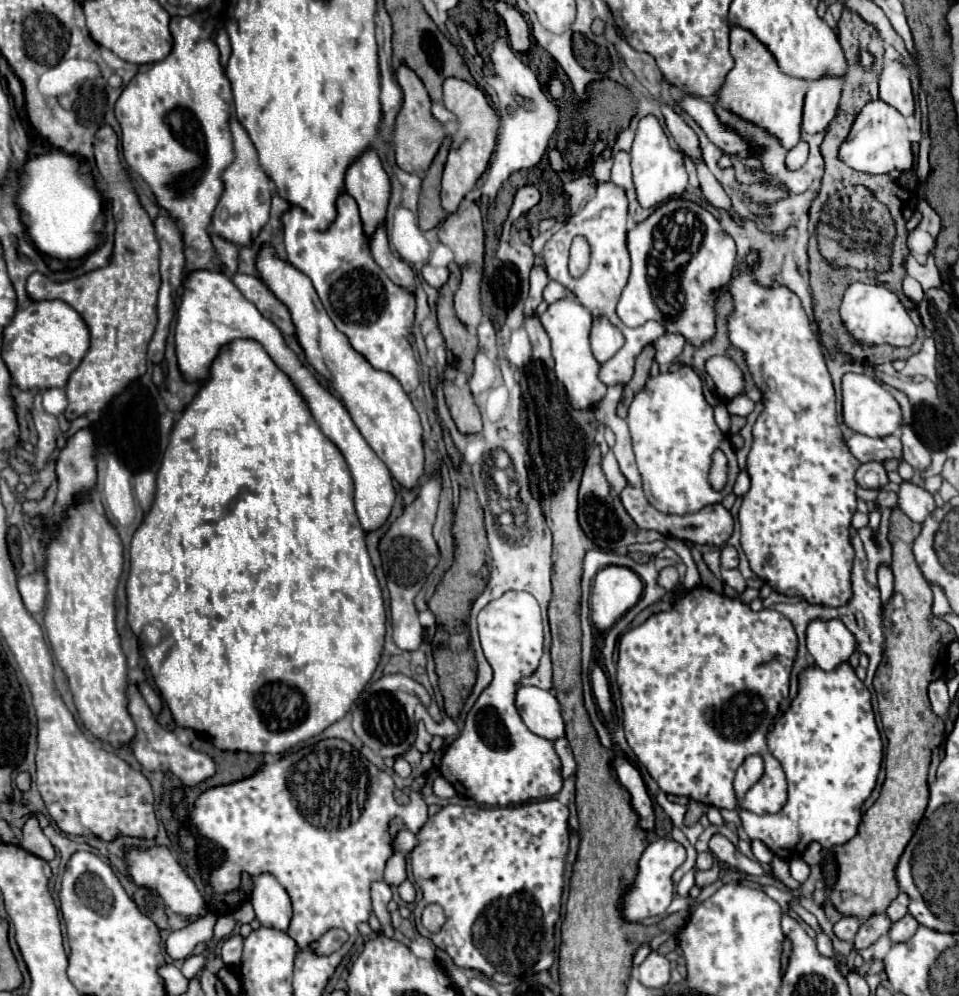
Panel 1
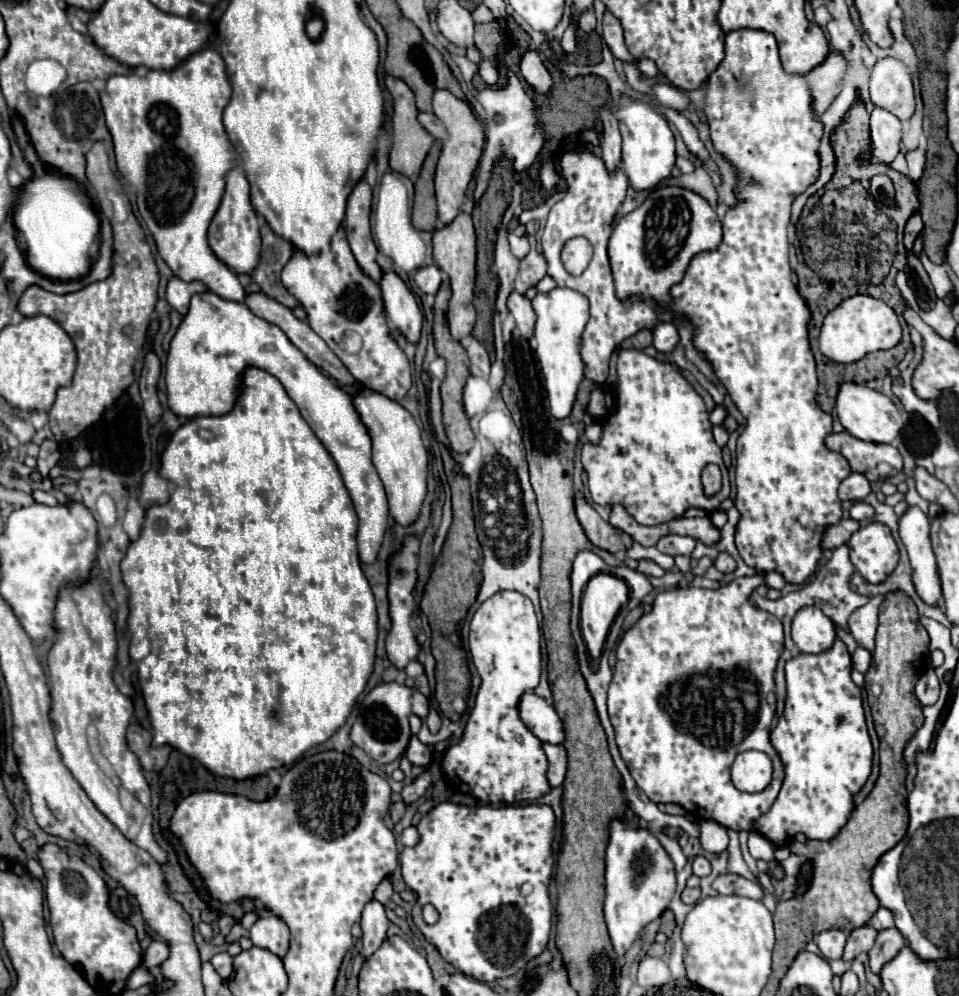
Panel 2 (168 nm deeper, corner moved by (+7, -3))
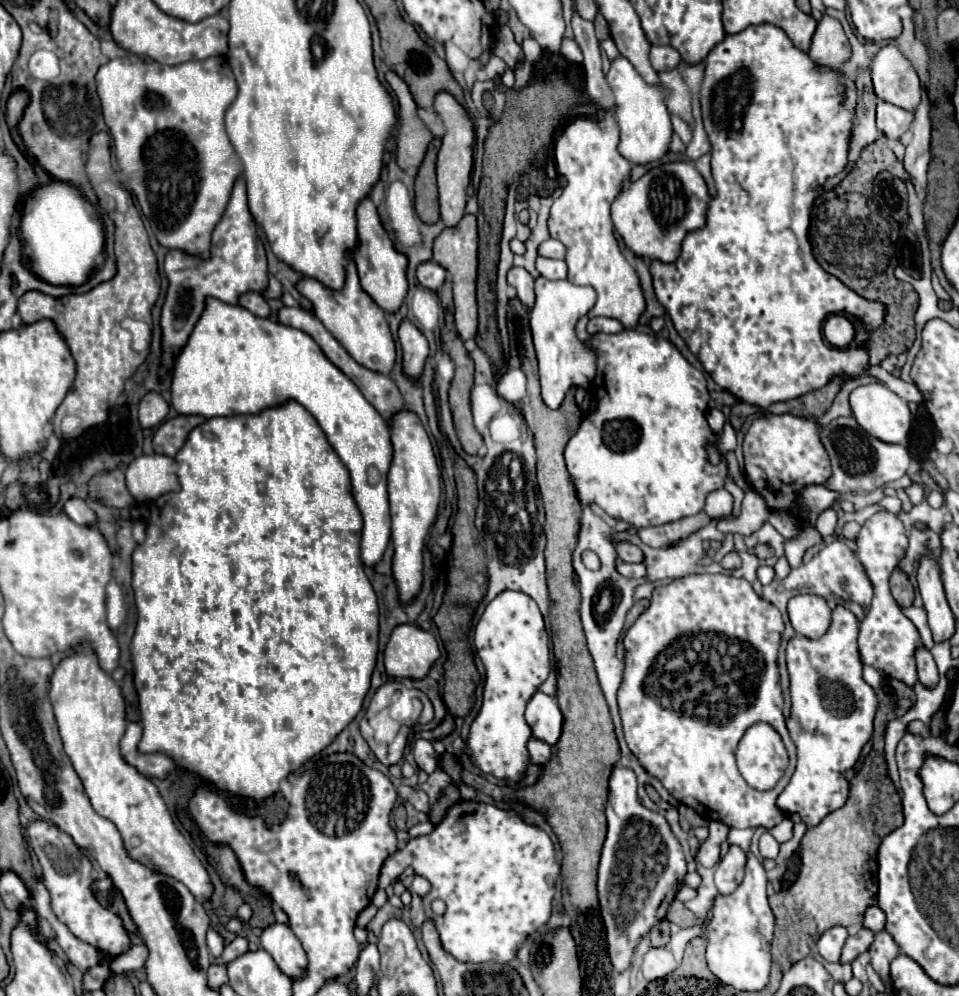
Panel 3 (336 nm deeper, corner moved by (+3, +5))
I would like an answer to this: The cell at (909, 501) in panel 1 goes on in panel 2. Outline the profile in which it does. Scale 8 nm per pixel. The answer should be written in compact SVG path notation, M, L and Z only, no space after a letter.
M910 506L898 518L898 526L900 526L900 538L908 548L910 564L914 570L912 578L914 578L916 592L924 602L938 604L942 592L940 592L936 560L930 544L928 516L918 506Z

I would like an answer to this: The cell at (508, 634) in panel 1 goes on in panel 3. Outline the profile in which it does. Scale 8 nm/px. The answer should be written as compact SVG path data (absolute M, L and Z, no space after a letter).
M514 590L496 596L476 626L474 646L486 668L486 684L482 710L470 726L466 748L482 772L516 782L528 766L526 742L532 738L532 730L524 720L524 708L550 672L548 632L536 602Z

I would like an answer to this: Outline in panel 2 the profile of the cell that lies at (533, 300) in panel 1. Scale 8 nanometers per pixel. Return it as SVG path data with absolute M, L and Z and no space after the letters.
M532 248L528 256L520 262L520 270L516 276L516 292L526 294L526 290L534 288L544 276L546 276L546 260L540 252Z

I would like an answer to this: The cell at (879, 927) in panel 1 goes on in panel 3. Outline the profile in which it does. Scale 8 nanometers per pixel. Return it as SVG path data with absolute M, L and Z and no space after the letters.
M860 928L854 936L848 936L848 940L846 940L844 948L842 948L842 958L840 958L840 962L842 962L842 964L852 962L856 956L860 956L862 952L866 952L866 950L870 948L872 940L874 940L874 934L868 932L866 928Z

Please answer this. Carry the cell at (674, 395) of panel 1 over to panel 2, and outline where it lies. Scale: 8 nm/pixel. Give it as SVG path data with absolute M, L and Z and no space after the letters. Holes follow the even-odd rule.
M620 350L620 354L618 354L616 410L614 410L614 412L604 420L604 424L602 424L602 442L600 442L600 446L592 446L590 442L586 442L586 444L582 446L582 464L584 464L584 470L588 472L588 488L590 488L592 500L594 500L596 504L608 504L608 506L612 506L612 504L622 504L622 506L626 506L626 510L636 518L636 522L640 522L640 524L644 524L644 526L674 520L674 518L682 516L682 512L684 512L686 508L690 508L690 506L702 508L702 510L706 510L706 512L714 512L714 510L720 506L720 502L730 496L728 470L726 470L726 466L724 466L724 462L722 462L722 450L720 450L720 446L718 446L718 444L714 442L714 438L712 438L712 424L710 424L710 420L708 420L708 410L706 410L706 406L704 406L704 400L696 394L696 390L692 388L692 384L678 372L678 366L676 366L676 364L658 362L658 360L646 356L646 354L640 352L640 350ZM710 462L714 462L714 464L718 464L718 466L722 468L722 472L724 472L724 486L722 486L722 490L720 490L716 496L706 498L704 492L702 492L700 472L702 472L702 468L704 468L706 464L710 464Z

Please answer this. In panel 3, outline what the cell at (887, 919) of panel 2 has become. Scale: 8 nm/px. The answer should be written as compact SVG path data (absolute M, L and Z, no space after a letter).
M870 906L864 912L864 922L862 922L864 928L872 930L874 934L878 934L878 932L884 930L884 924L886 924L886 916L884 916L884 912L878 906Z

